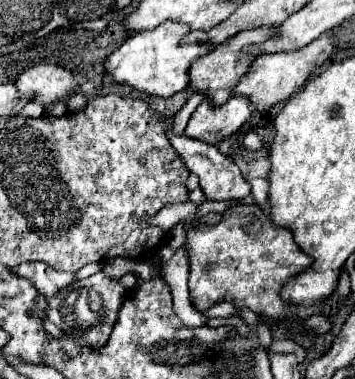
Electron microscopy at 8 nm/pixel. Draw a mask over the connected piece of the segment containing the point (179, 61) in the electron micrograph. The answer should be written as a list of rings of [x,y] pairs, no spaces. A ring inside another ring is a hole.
[[[164,21],[152,31],[140,31],[130,35],[114,53],[104,59],[106,75],[112,79],[112,83],[120,83],[154,97],[170,97],[178,91],[184,91],[190,79],[188,67],[194,59],[206,55],[212,49],[210,45],[182,45],[180,39],[188,31],[190,29],[184,23]]]

